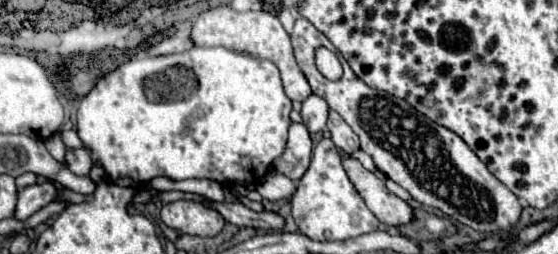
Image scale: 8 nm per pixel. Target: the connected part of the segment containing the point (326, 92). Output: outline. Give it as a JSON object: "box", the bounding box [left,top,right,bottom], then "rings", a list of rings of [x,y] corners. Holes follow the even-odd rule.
{"box":[292,17,522,233],"rings":[[[302,17],[296,21],[292,31],[292,47],[296,61],[312,87],[312,93],[328,101],[330,109],[336,111],[358,135],[360,149],[374,159],[376,167],[388,179],[404,187],[418,203],[440,209],[454,221],[480,233],[506,231],[512,229],[516,221],[520,221],[522,205],[518,197],[486,169],[486,165],[476,157],[476,153],[464,143],[462,137],[430,121],[412,109],[412,105],[408,105],[404,99],[380,89],[372,89],[360,81],[340,51],[310,21]],[[318,47],[326,47],[338,55],[344,67],[340,81],[328,81],[316,69],[314,53]]]}

